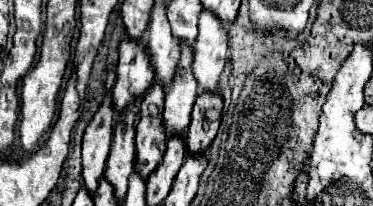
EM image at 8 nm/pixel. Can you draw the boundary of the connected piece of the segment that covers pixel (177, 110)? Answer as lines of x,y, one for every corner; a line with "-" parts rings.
182,43
182,55
174,73
174,83
166,89
166,107
164,107
164,127
170,133
182,133
190,123
192,105
198,95
198,81
192,73
192,55
194,49
190,43

